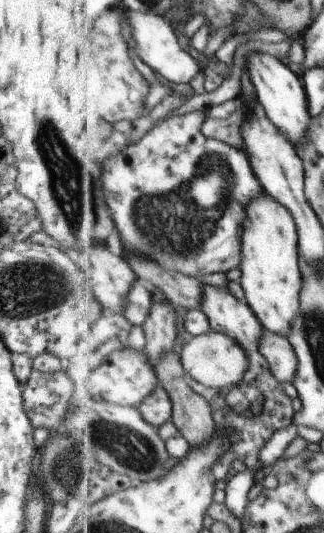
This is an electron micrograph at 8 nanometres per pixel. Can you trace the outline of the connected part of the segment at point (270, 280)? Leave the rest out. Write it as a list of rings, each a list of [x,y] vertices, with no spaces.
[[[260,194],[250,202],[242,236],[242,288],[246,300],[266,329],[286,337],[301,317],[304,287],[298,222],[294,214],[272,194]]]

